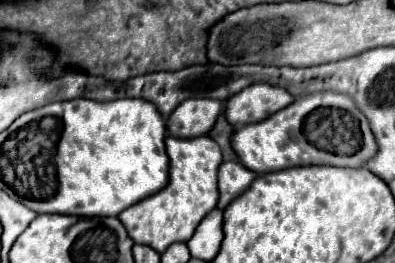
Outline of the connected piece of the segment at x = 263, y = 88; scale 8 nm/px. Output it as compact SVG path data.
M250 85L240 93L232 95L224 101L224 115L232 127L242 127L248 123L256 123L268 119L276 111L288 107L294 97L274 85Z

